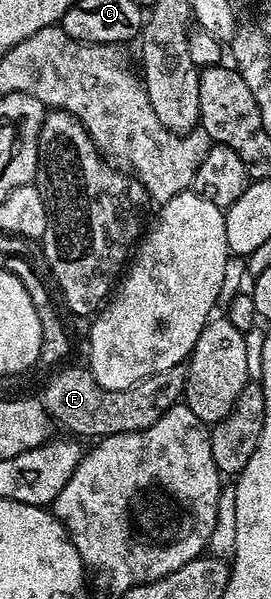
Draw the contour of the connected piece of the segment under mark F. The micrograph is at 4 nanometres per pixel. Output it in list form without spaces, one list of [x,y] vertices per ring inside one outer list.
[[[185,363],[177,364],[160,376],[150,376],[147,380],[124,390],[108,390],[100,386],[94,375],[85,367],[65,368],[63,367],[63,372],[47,386],[46,393],[41,393],[40,399],[46,411],[50,413],[51,421],[55,425],[63,424],[64,427],[71,428],[75,437],[105,438],[144,430],[179,403],[186,390]]]

